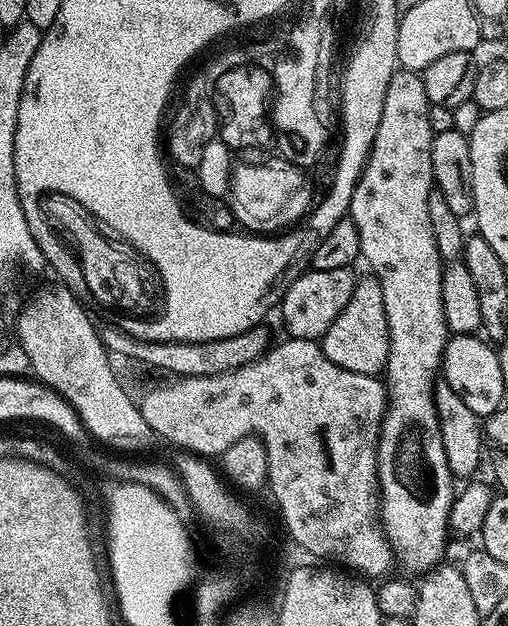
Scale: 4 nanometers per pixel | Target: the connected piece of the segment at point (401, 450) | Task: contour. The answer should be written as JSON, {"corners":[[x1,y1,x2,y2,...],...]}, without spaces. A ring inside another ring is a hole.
{"corners":[[396,70,385,93,385,109,381,109,381,125,377,125,373,149,353,189,349,212,349,218,357,225,357,233,361,237,359,254,362,262,371,266,368,267,370,274,381,285,381,297,385,297,385,317,389,321,389,357,385,368,387,412,383,415,377,449,379,521,395,552,395,563,407,571,418,573,426,573,444,562,450,509,457,494,457,479,449,469,445,445,441,445,441,429,435,408,435,384,443,366,443,350,449,332,441,301,445,264,437,253,433,224,429,222,429,193,435,181,431,164,431,142,435,132,429,125,430,108,422,74]]}

